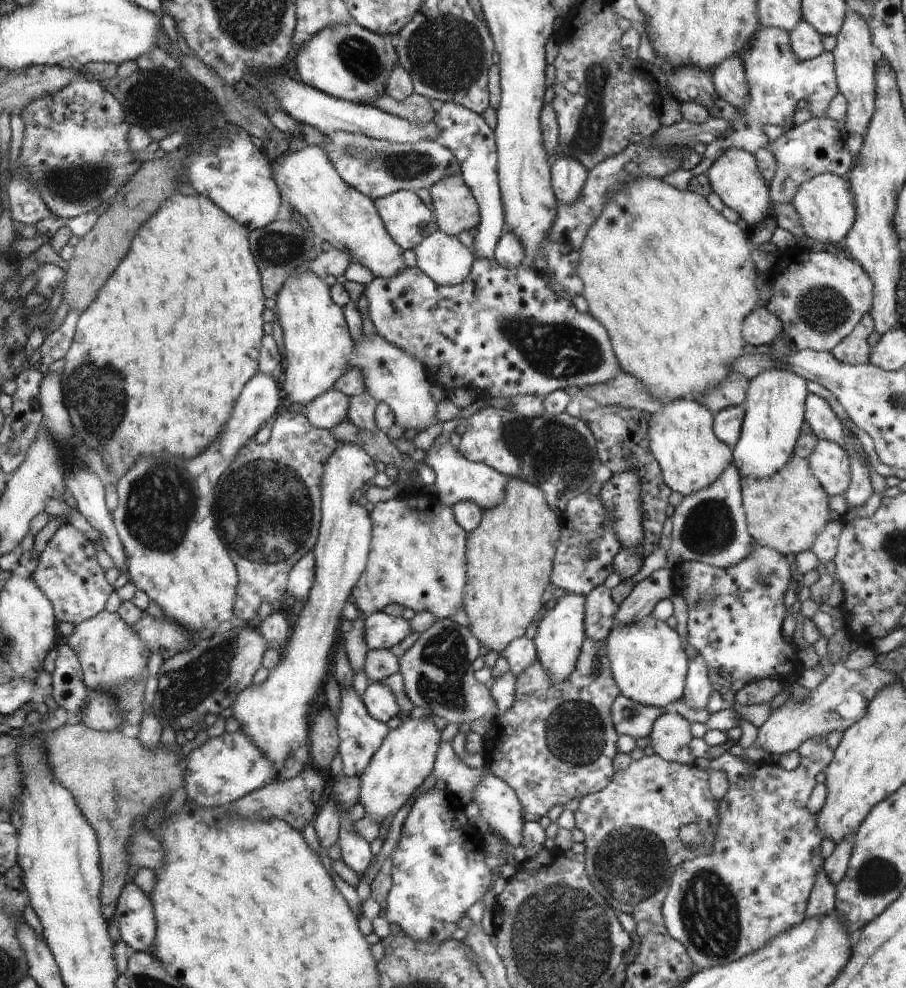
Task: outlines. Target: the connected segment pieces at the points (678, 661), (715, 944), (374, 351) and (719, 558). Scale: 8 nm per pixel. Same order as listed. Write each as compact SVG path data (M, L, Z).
M650 614L630 626L612 627L606 644L612 674L619 685L619 690L626 698L654 708L666 708L666 704L670 704L670 702L674 704L674 700L678 700L678 698L682 700L682 690L686 690L688 658L682 648L680 636L666 624L666 621L661 621Z
M826 736L820 738L810 738L804 742L799 749L801 761L797 768L793 770L785 770L778 762L758 762L746 760L746 758L737 757L729 753L722 754L721 756L711 759L708 768L712 770L722 770L728 778L729 787L724 797L720 799L720 826L718 832L714 836L714 844L710 854L704 854L691 858L690 860L682 862L676 872L671 876L671 881L668 887L668 898L664 898L664 914L663 920L665 926L668 926L668 934L672 934L672 938L676 938L676 942L683 943L688 949L692 962L695 963L696 970L704 970L704 968L712 968L713 966L722 966L722 964L730 964L736 962L752 952L762 950L768 942L772 942L772 938L776 938L778 934L790 930L792 926L800 924L806 918L806 910L808 904L808 894L810 888L814 888L816 884L816 877L819 876L822 870L822 858L820 858L820 842L822 842L822 832L818 828L819 818L817 814L812 814L808 810L807 804L816 786L816 776L820 772L824 772L825 768L832 762L833 751L829 747Z
M377 332L371 337L362 336L362 340L356 344L356 356L350 360L350 366L356 370L362 370L366 391L378 403L384 402L392 408L395 416L395 424L405 430L418 430L419 433L432 424L438 424L438 418L434 418L434 410L437 406L430 398L430 382L426 378L424 365L416 358L412 358L405 350L386 342Z
M733 462L710 486L682 498L675 507L672 542L667 550L667 565L681 561L700 561L716 568L730 568L742 562L754 550L754 538L747 530L746 514L742 508L742 486L738 468Z

